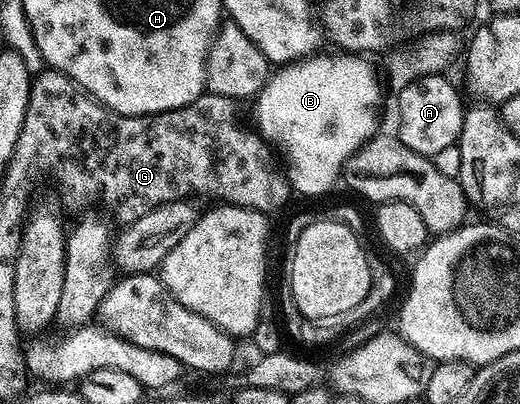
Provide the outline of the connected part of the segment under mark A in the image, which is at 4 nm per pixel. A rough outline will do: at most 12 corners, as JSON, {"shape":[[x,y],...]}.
{"shape":[[443,74],[397,94],[397,138],[434,156],[459,141],[465,105]]}

